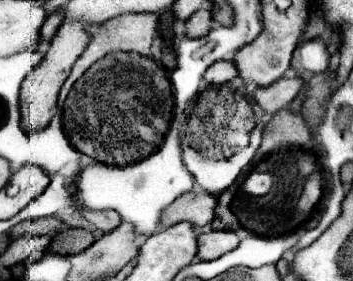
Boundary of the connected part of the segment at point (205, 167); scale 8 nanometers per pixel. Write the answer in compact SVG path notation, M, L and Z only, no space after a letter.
M257 112L257 128L253 130L249 148L239 150L231 158L213 160L213 164L185 164L187 170L195 176L197 186L211 194L221 194L223 190L227 190L233 184L233 180L241 174L241 170L247 164L251 164L257 148L261 146L261 134L263 134L265 122L267 122L267 116L263 112Z

